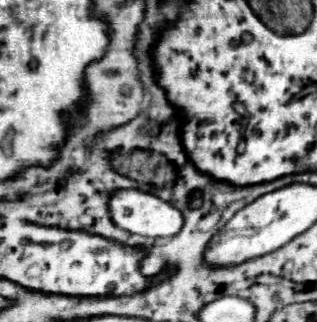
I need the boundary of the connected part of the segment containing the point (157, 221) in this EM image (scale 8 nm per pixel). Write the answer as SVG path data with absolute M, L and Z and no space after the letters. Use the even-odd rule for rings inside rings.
M118 189L114 191L110 197L108 197L108 215L112 219L114 225L118 225L120 229L124 231L130 231L130 233L138 233L138 235L144 235L144 237L170 237L170 235L176 235L182 225L184 225L184 219L182 219L182 213L172 207L170 203L162 201L160 197L152 195L152 193L144 193L140 189Z

